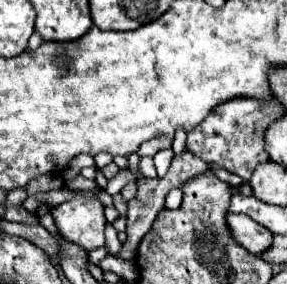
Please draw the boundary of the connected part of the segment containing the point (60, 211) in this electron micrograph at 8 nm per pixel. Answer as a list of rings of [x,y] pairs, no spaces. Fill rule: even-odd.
[[[77,195],[73,201],[57,205],[51,213],[57,233],[63,239],[89,251],[105,245],[103,229],[107,221],[103,215],[103,205],[95,197],[87,199]]]

